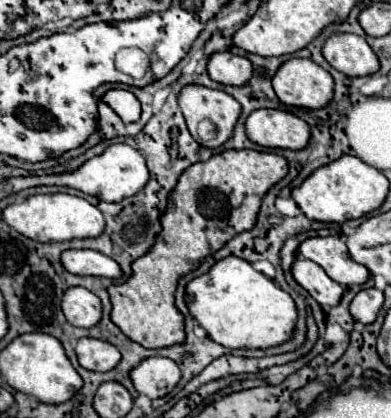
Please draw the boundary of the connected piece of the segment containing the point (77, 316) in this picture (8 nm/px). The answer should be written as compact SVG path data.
M75 286L69 288L63 296L63 314L65 318L79 328L91 328L101 320L101 300L97 294L87 288Z

